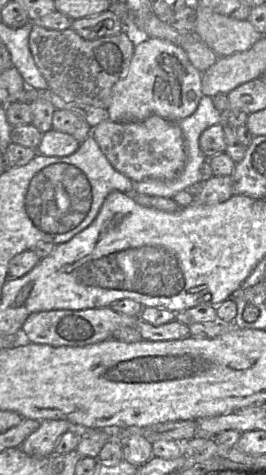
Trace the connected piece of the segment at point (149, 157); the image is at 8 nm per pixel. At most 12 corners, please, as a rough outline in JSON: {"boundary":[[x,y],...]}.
{"boundary":[[107,120],[92,136],[134,183],[186,164],[177,122]]}

